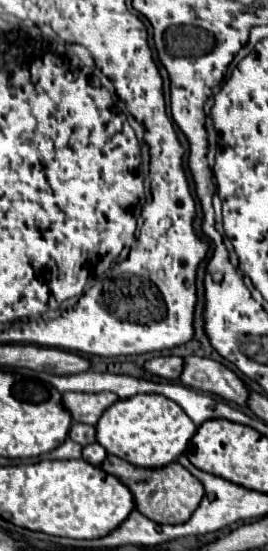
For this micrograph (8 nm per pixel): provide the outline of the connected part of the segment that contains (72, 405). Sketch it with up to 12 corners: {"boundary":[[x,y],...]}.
{"boundary":[[65,393],[73,421],[95,425],[119,397],[115,393]]}

